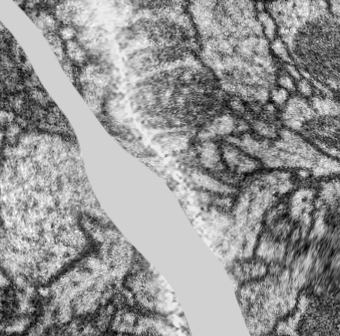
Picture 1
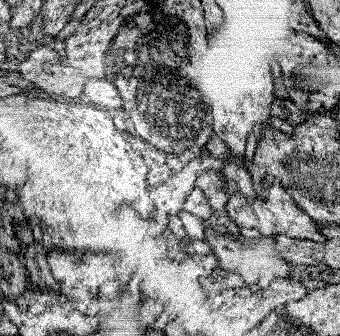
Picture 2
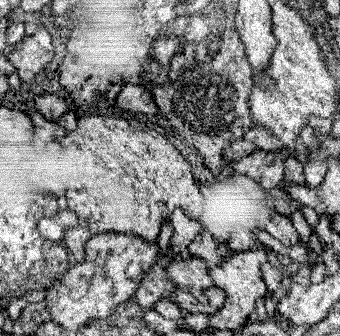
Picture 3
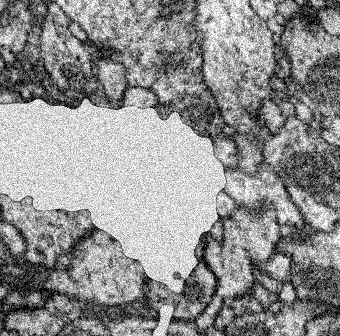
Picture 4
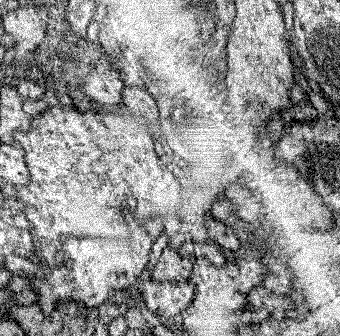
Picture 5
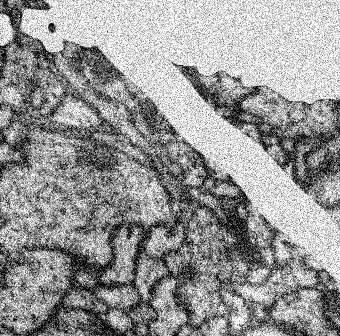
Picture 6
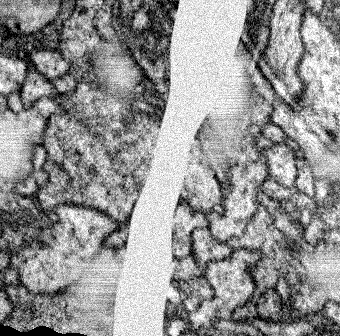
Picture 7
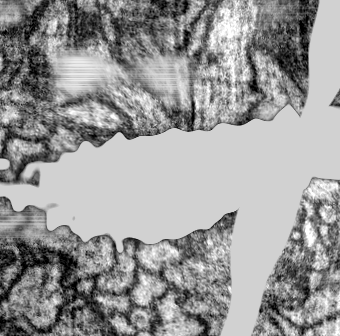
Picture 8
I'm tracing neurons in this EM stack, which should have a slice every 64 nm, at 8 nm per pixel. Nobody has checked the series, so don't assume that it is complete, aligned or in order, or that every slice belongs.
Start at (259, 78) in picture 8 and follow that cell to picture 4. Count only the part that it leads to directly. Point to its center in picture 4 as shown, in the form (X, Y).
(240, 50)

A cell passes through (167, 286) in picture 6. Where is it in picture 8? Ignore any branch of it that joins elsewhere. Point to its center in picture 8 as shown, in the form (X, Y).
(178, 327)

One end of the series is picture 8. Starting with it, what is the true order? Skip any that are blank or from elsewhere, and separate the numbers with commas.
8, 6, 7, 3, 2, 5, 1, 4

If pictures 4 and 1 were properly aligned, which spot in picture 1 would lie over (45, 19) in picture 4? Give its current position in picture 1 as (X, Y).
(9, 45)

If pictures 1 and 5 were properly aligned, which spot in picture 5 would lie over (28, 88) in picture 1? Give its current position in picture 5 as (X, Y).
(63, 59)

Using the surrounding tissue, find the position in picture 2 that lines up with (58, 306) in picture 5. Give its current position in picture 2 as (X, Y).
(45, 332)

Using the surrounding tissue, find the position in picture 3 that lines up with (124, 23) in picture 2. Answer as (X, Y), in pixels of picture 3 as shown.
(159, 29)

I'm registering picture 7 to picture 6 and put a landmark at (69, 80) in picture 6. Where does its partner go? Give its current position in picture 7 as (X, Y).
(128, 43)

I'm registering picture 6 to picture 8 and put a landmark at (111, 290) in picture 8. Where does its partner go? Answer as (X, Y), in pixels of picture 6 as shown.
(110, 289)

